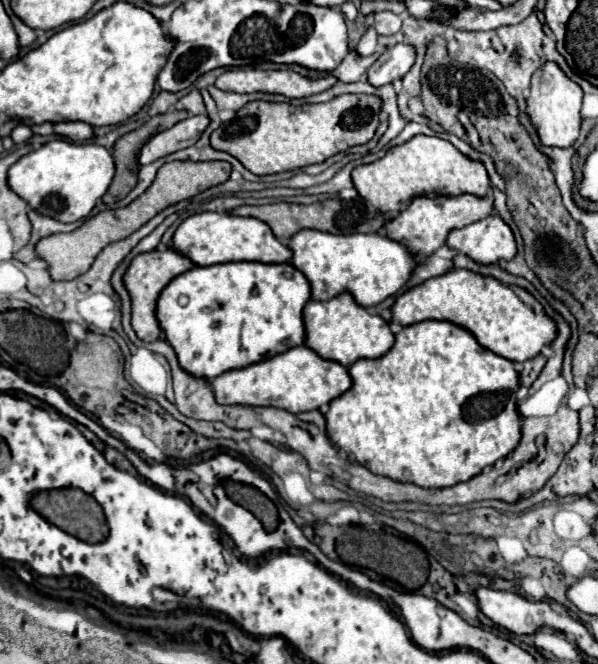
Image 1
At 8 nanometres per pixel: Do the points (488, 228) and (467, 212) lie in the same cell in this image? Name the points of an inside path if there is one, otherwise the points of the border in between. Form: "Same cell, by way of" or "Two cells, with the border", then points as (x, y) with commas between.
Two cells, with the border (446, 245), (448, 234), (452, 230), (463, 228), (478, 220), (484, 220), (484, 218), (487, 218), (494, 212)

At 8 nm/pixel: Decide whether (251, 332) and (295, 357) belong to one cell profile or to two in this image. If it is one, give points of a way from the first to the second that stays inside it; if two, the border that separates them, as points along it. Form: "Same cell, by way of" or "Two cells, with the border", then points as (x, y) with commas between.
Two cells, with the border (218, 376), (230, 370), (246, 368), (246, 366), (272, 358), (276, 354), (282, 354), (282, 352), (286, 352), (290, 348), (304, 345)

